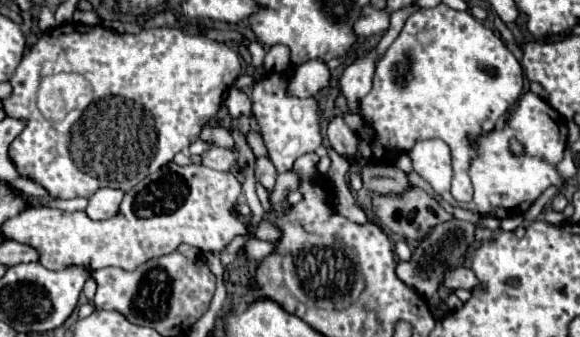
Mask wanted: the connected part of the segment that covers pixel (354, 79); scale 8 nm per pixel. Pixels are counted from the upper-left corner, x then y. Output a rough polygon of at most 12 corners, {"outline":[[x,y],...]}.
{"outline":[[377,50],[351,62],[339,80],[349,110],[371,92]]}

